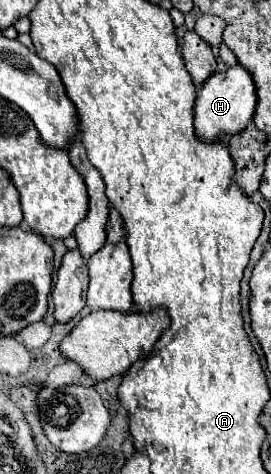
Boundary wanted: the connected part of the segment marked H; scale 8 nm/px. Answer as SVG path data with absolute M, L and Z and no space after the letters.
M237 64L233 68L217 72L209 76L201 84L201 88L197 88L197 98L195 98L195 108L193 108L195 136L197 140L205 144L225 142L227 138L243 132L253 112L255 112L255 84L251 84L247 70Z

